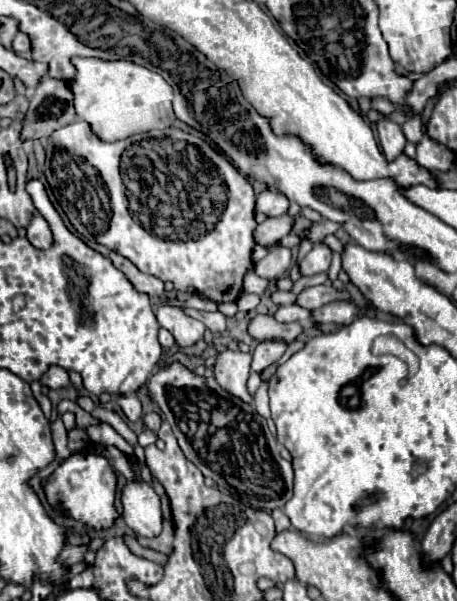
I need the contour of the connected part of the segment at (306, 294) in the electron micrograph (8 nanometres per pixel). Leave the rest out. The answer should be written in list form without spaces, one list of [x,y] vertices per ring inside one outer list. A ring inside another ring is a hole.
[[[331,284],[311,286],[311,288],[305,288],[301,294],[297,294],[295,304],[303,306],[307,310],[315,310],[315,308],[321,308],[323,304],[327,304],[327,302],[333,302],[333,300],[349,300],[349,292],[347,290],[339,292]]]

